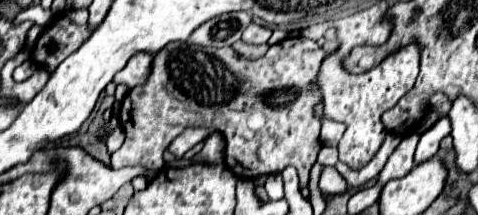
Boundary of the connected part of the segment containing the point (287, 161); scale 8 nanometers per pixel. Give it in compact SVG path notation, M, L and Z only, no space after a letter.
M300 35L288 37L288 39L284 39L284 41L276 43L276 45L272 45L272 47L268 49L268 53L266 53L264 57L256 59L256 61L248 61L248 59L244 59L244 57L238 57L232 47L220 47L220 49L218 49L218 47L202 47L202 45L190 45L190 43L170 43L170 47L166 47L166 51L158 51L158 55L154 57L152 73L150 73L146 85L130 89L130 93L128 93L126 99L122 101L120 123L122 123L122 127L124 127L124 131L126 131L126 141L124 141L124 145L122 145L118 151L114 151L114 153L110 155L110 167L122 169L122 167L132 167L132 165L142 165L142 167L146 167L148 171L160 171L160 169L166 165L164 159L162 159L162 153L164 153L164 149L170 145L170 141L172 141L176 135L180 135L184 129L188 129L188 127L204 127L204 129L216 129L216 131L220 131L220 133L226 137L226 165L228 165L228 167L232 169L232 173L238 175L240 179L252 179L252 177L258 177L258 175L280 173L282 169L286 169L288 165L292 165L292 167L296 167L296 171L298 171L298 175L300 175L300 187L306 189L306 187L308 187L308 181L310 181L310 175L308 175L308 173L310 173L310 167L316 163L316 155L318 155L318 149L320 149L320 139L318 139L318 135L320 135L320 123L314 121L314 117L312 117L312 107L322 99L318 91L316 91L316 93L308 91L308 85L310 85L310 81L316 77L318 67L320 67L322 59L324 59L326 55L328 55L328 51L322 49L322 47L318 47L316 41L310 41L310 39L300 37Z

